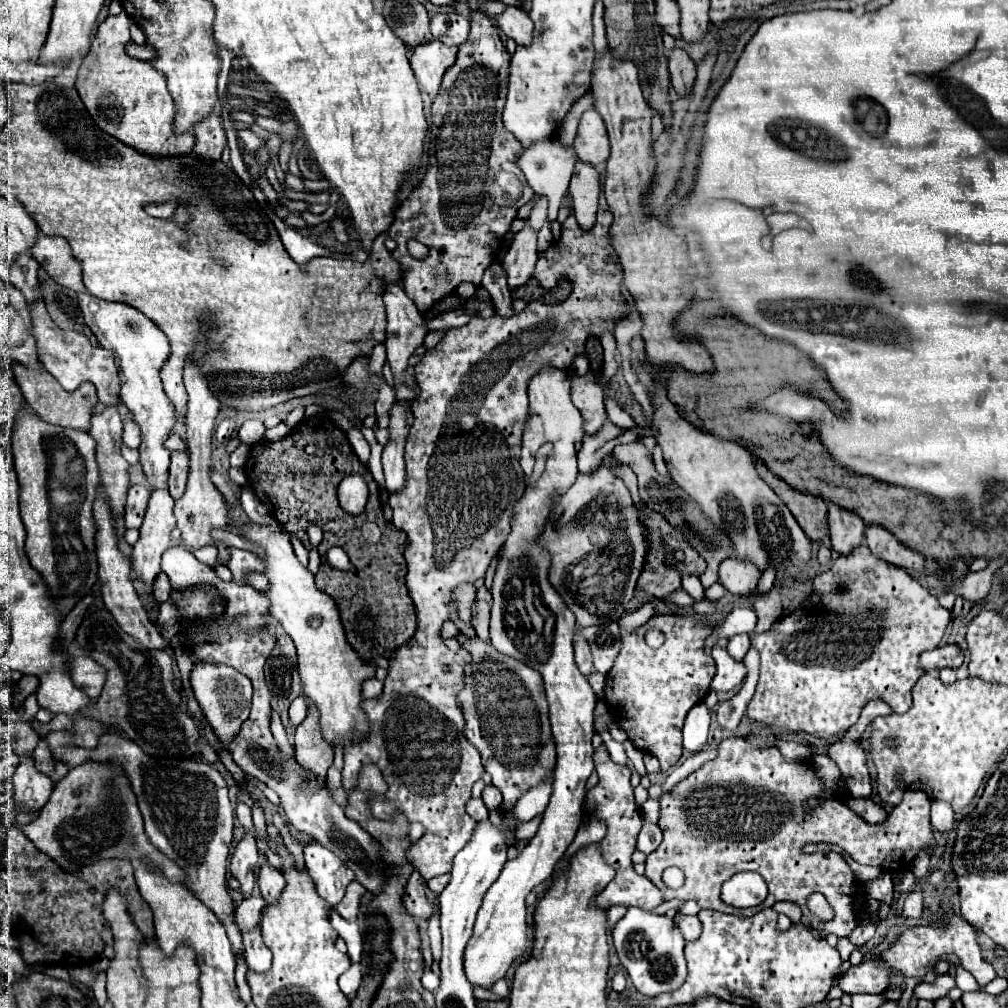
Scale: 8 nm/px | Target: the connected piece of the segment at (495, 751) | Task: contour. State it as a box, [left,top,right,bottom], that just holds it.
[457,633,555,809]

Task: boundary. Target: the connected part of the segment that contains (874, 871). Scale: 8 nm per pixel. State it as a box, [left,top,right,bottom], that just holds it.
[843,853,881,881]

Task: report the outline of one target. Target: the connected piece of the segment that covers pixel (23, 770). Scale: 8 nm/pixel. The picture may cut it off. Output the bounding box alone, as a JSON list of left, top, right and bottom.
[13,755,51,811]

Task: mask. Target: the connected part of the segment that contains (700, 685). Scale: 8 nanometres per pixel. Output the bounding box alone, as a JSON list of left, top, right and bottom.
[607,615,715,771]

